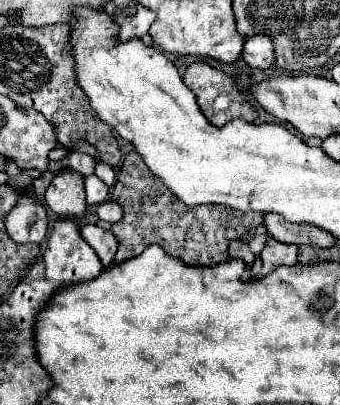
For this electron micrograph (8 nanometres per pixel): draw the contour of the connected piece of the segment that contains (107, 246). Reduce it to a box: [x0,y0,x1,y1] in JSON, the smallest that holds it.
[81,224,119,266]

